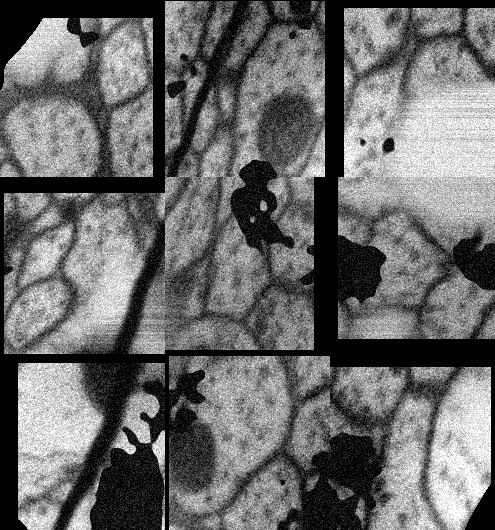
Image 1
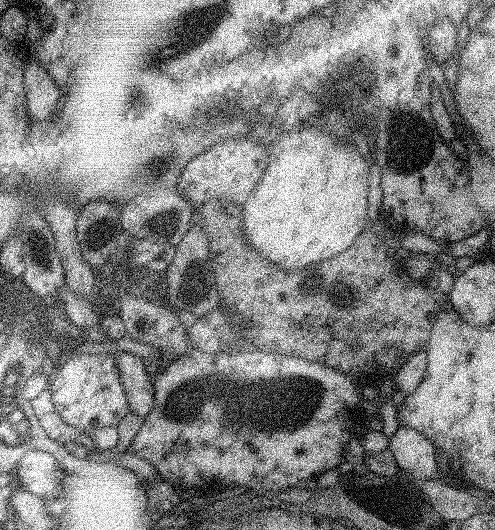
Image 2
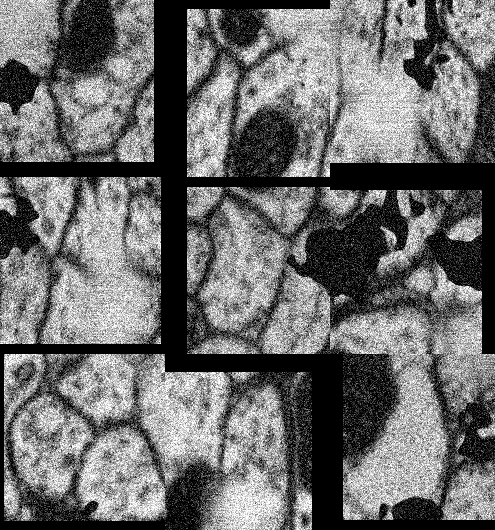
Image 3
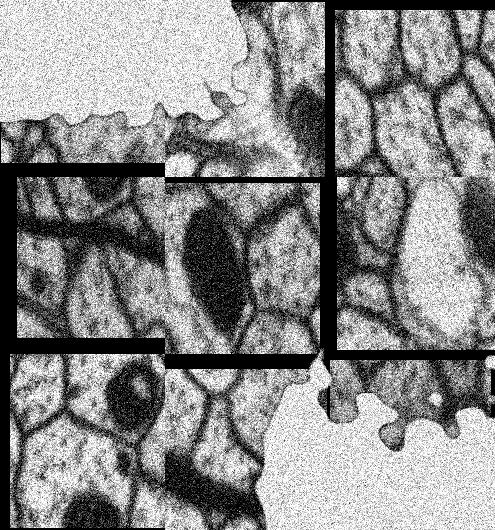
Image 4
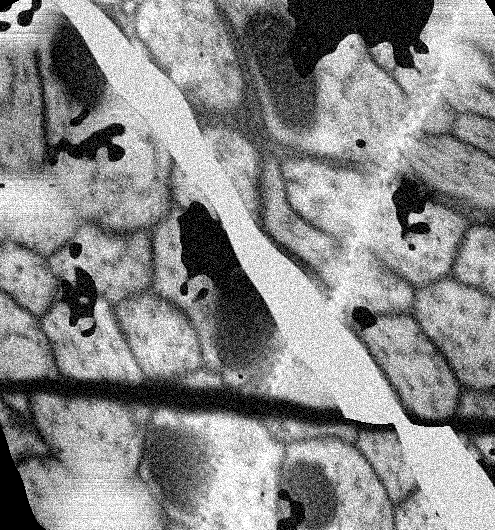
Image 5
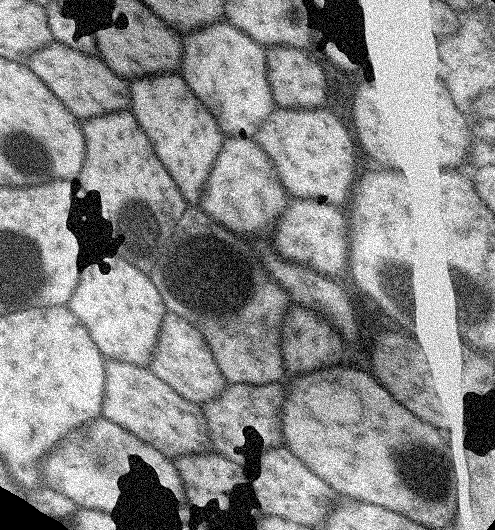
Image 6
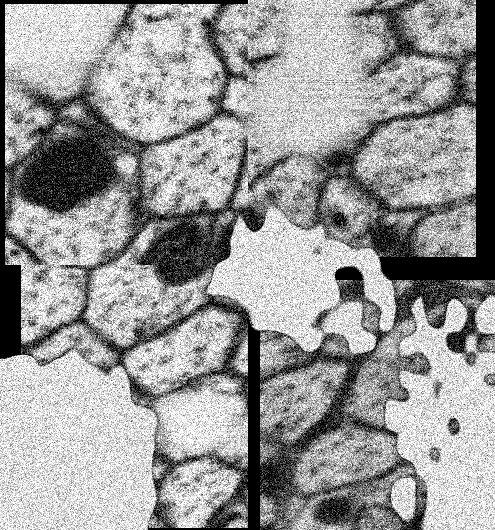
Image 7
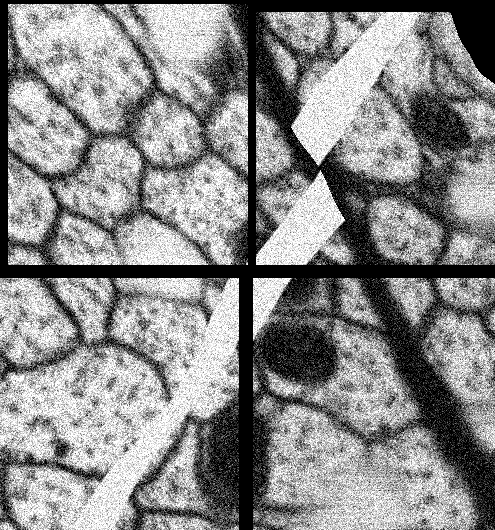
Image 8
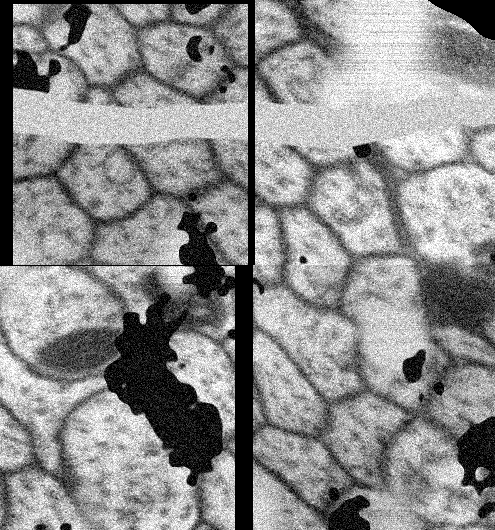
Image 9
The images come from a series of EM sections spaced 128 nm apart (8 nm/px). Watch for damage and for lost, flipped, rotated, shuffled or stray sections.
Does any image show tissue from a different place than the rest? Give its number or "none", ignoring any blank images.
2

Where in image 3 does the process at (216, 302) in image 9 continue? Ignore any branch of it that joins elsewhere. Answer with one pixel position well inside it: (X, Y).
(285, 104)

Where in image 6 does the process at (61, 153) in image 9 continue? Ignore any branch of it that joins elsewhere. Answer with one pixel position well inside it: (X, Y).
(7, 24)

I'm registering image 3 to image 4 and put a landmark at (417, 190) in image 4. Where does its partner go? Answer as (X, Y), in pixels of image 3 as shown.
(428, 375)

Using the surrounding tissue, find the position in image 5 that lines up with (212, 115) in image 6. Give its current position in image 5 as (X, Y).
(413, 315)

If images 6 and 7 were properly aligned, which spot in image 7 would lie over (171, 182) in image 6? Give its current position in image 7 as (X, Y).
(174, 323)

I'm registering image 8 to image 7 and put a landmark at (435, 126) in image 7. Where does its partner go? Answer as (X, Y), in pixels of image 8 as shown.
(66, 97)

